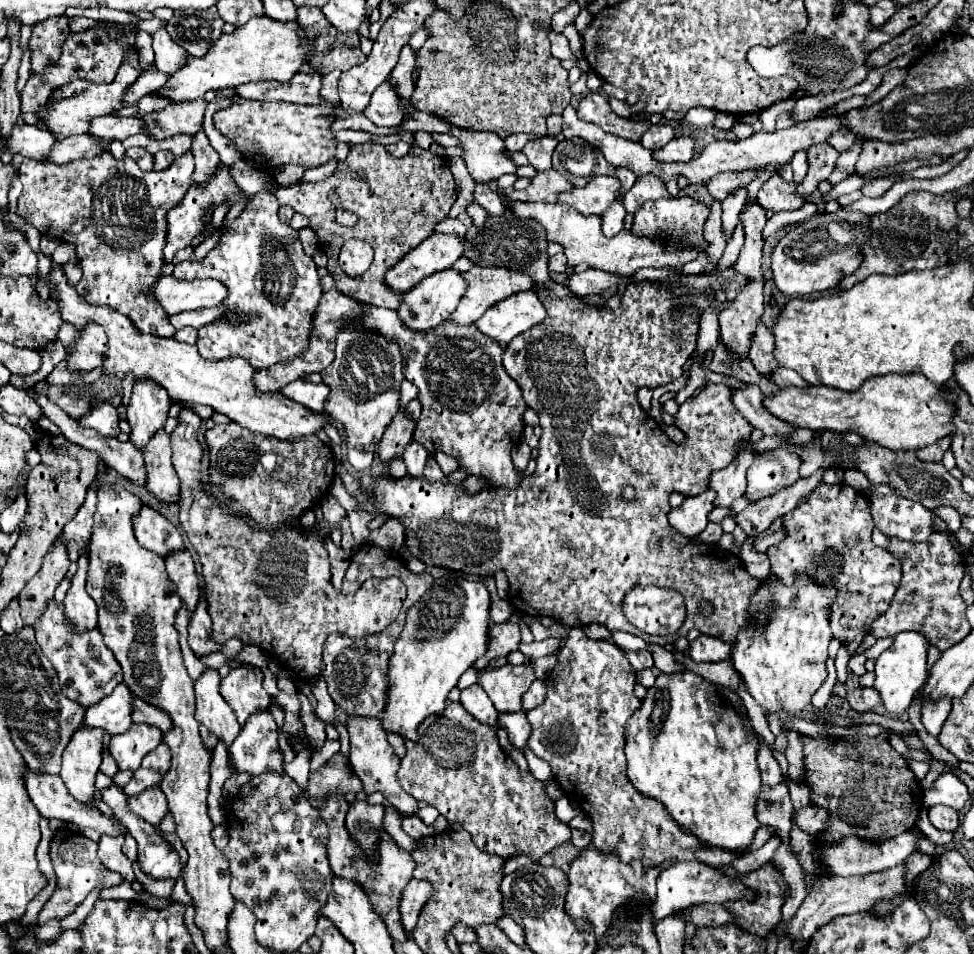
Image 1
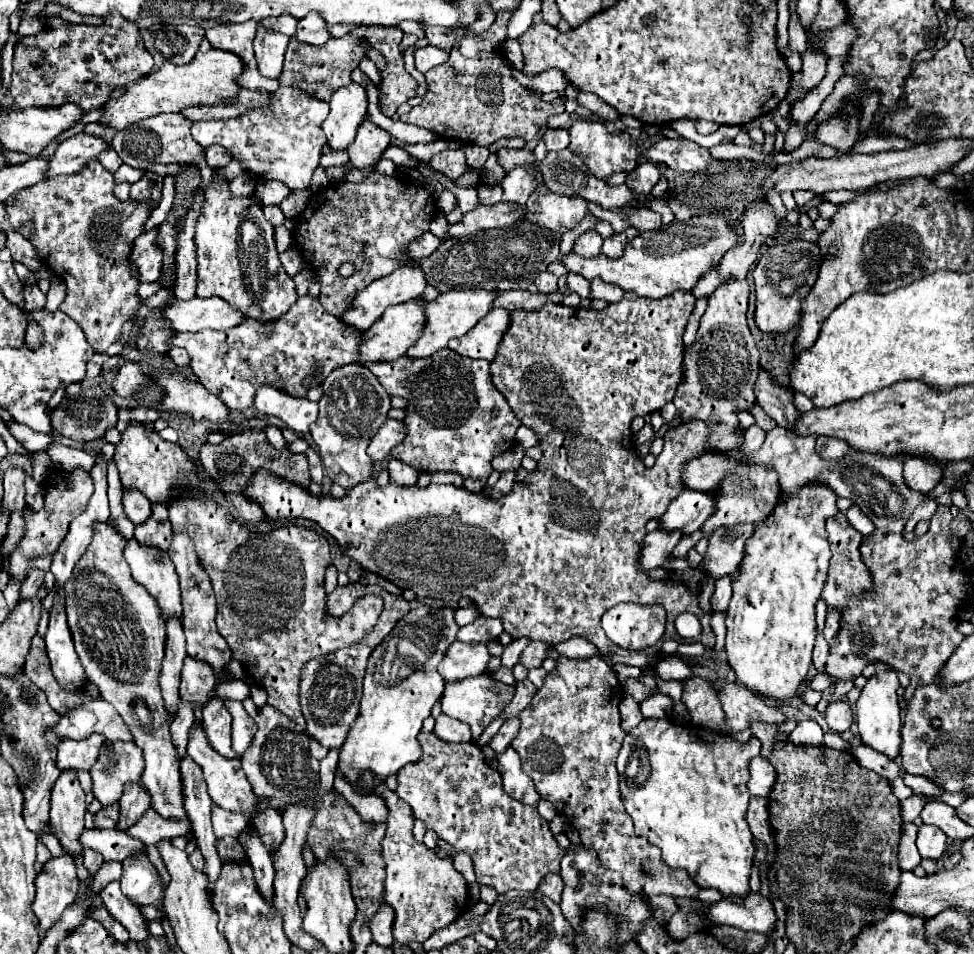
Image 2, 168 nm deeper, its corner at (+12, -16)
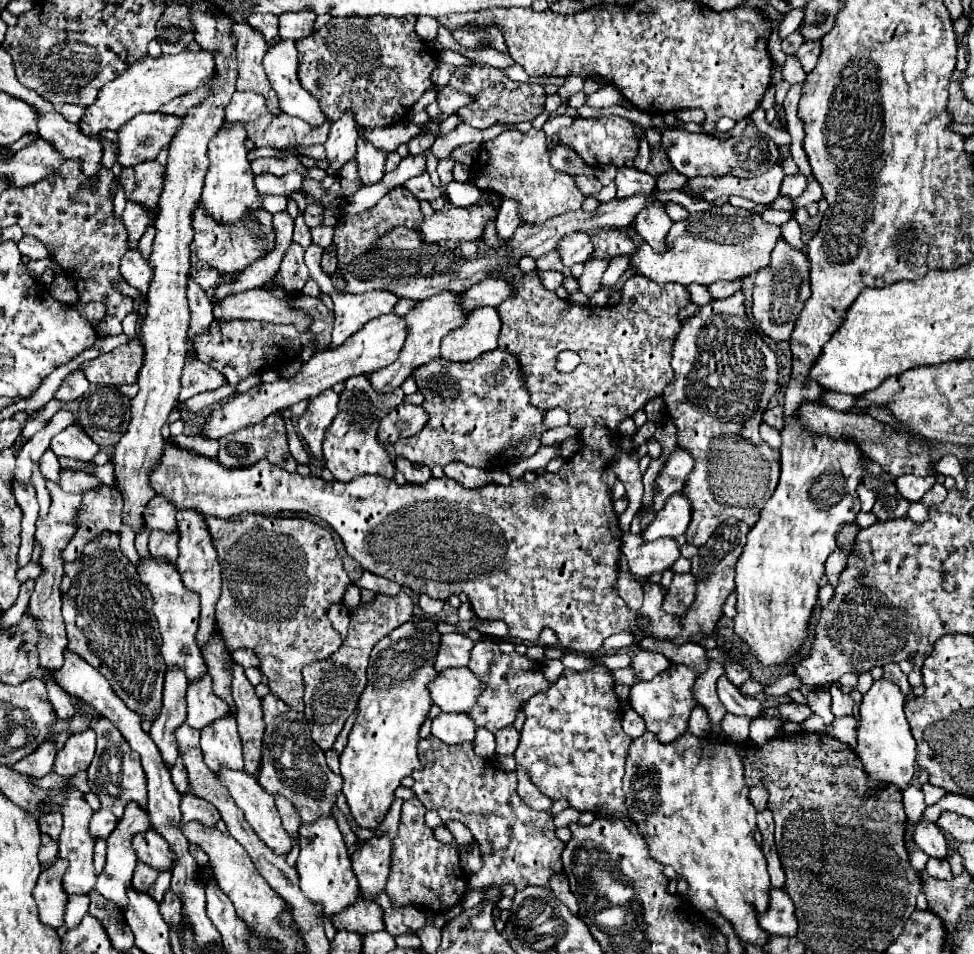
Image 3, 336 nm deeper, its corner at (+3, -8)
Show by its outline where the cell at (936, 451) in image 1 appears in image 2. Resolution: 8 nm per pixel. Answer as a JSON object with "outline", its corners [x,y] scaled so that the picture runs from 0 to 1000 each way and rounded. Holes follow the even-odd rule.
{"outline":[[[943,480],[928,482],[928,503],[936,514],[959,514],[963,507],[963,499],[967,499],[967,491],[963,491],[963,484]]]}

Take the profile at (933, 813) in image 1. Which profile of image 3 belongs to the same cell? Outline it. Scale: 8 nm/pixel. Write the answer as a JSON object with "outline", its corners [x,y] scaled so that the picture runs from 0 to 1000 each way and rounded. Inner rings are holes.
{"outline":[[[946,862],[937,874],[941,887],[958,899],[968,899],[972,895],[972,883],[966,868],[958,862]]]}

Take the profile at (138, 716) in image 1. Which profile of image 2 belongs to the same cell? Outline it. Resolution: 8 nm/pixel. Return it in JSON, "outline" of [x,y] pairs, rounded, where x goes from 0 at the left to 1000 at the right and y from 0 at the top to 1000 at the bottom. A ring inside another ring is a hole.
{"outline":[[[92,734],[92,738],[84,738],[70,748],[49,767],[49,778],[57,780],[64,774],[84,776],[92,769],[107,769],[109,776],[136,776],[133,765],[125,759],[125,751],[117,746],[115,738],[107,734]]]}

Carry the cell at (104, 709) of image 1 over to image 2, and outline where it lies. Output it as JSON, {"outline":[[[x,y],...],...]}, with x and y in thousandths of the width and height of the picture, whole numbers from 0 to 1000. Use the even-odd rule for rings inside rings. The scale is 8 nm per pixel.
{"outline":[[[92,769],[88,776],[64,776],[60,780],[60,792],[57,792],[57,801],[62,807],[92,807],[97,803],[97,799],[101,797],[101,788],[105,784],[105,780],[109,778],[107,771],[101,769]]]}

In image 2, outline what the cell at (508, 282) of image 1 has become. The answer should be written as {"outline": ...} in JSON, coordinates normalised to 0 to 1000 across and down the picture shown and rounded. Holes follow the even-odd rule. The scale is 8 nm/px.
{"outline":[[[462,304],[462,306],[452,308],[448,314],[439,317],[437,346],[429,354],[429,358],[425,363],[421,363],[419,373],[423,373],[423,375],[444,373],[448,367],[456,365],[460,361],[460,356],[478,350],[491,335],[495,335],[499,329],[503,329],[503,325],[507,321],[507,310],[509,310],[509,306],[501,306],[501,304]]]}

